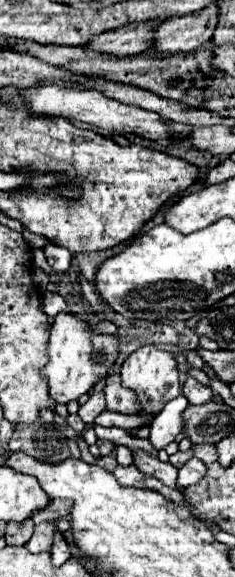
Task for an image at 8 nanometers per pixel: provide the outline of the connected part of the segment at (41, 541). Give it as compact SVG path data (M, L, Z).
M43 522L35 526L35 532L31 536L31 540L25 544L25 548L33 554L39 552L47 552L51 548L53 542L53 534L55 534L55 524L53 522Z

